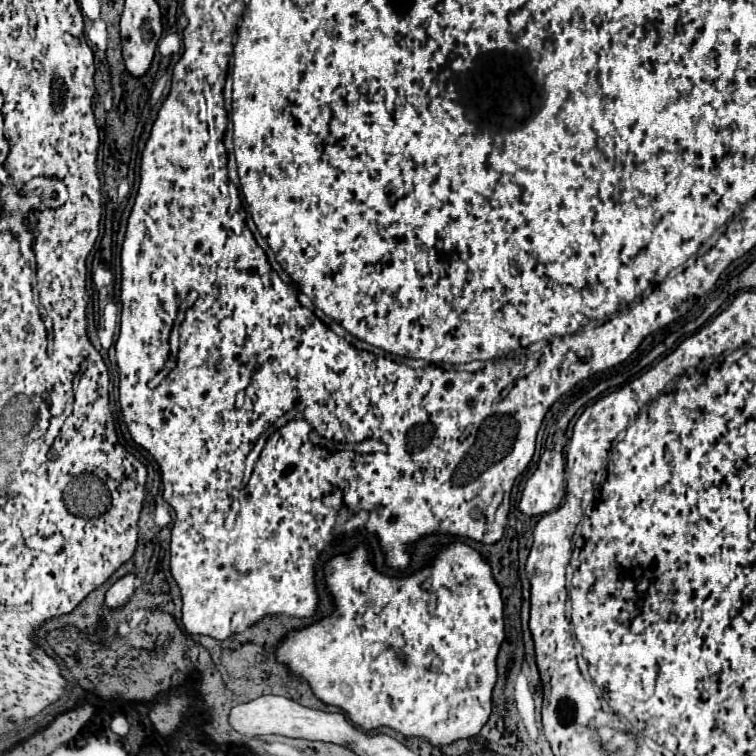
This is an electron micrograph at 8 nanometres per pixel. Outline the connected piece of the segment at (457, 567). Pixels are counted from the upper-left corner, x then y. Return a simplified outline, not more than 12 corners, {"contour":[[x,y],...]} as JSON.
{"contour":[[473,548],[391,578],[325,566],[337,610],[277,660],[365,730],[477,736],[505,638]]}

